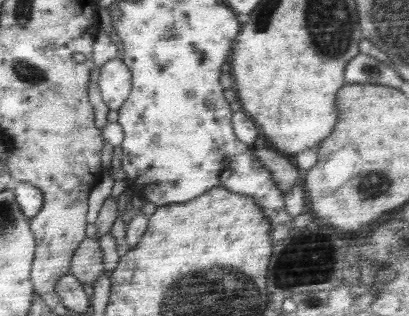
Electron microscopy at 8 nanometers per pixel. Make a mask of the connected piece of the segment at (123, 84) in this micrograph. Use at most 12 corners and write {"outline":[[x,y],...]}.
{"outline":[[120,57],[100,68],[98,85],[109,109],[131,95],[130,70]]}

